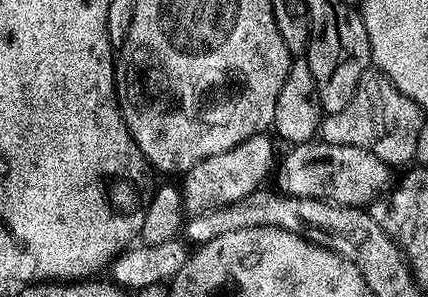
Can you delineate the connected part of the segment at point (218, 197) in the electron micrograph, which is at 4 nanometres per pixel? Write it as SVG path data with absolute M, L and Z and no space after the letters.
M268 134L251 136L243 140L238 146L234 146L228 152L214 154L210 158L202 158L199 162L192 165L189 172L183 173L182 197L184 199L184 211L188 214L198 212L209 212L215 208L226 206L230 202L238 202L238 198L246 198L255 188L261 187L265 183L264 179L268 176L268 171L273 171L274 160L272 164L272 140L273 137Z

